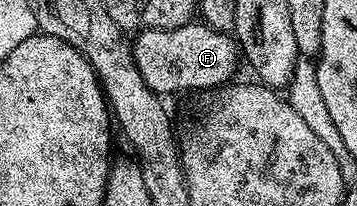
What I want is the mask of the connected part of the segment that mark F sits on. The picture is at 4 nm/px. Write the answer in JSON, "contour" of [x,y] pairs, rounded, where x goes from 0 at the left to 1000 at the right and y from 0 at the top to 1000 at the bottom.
{"contour":[[[529,112],[485,141],[409,141],[384,155],[378,180],[367,204],[375,306],[387,325],[398,383],[409,383],[409,422],[420,422],[451,461],[510,451],[521,432],[560,432],[549,442],[613,432],[658,379],[650,369],[661,354],[661,311],[675,311],[678,296],[678,262],[658,175],[611,141],[594,141],[569,112]]]}

